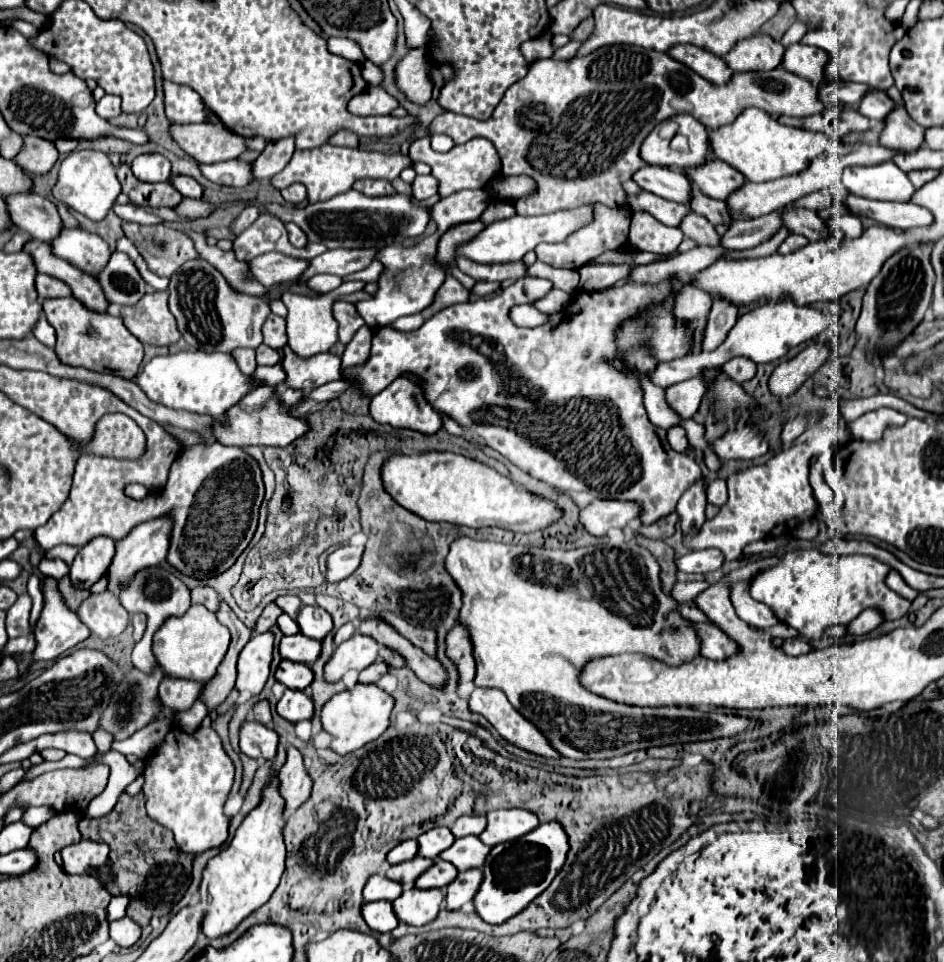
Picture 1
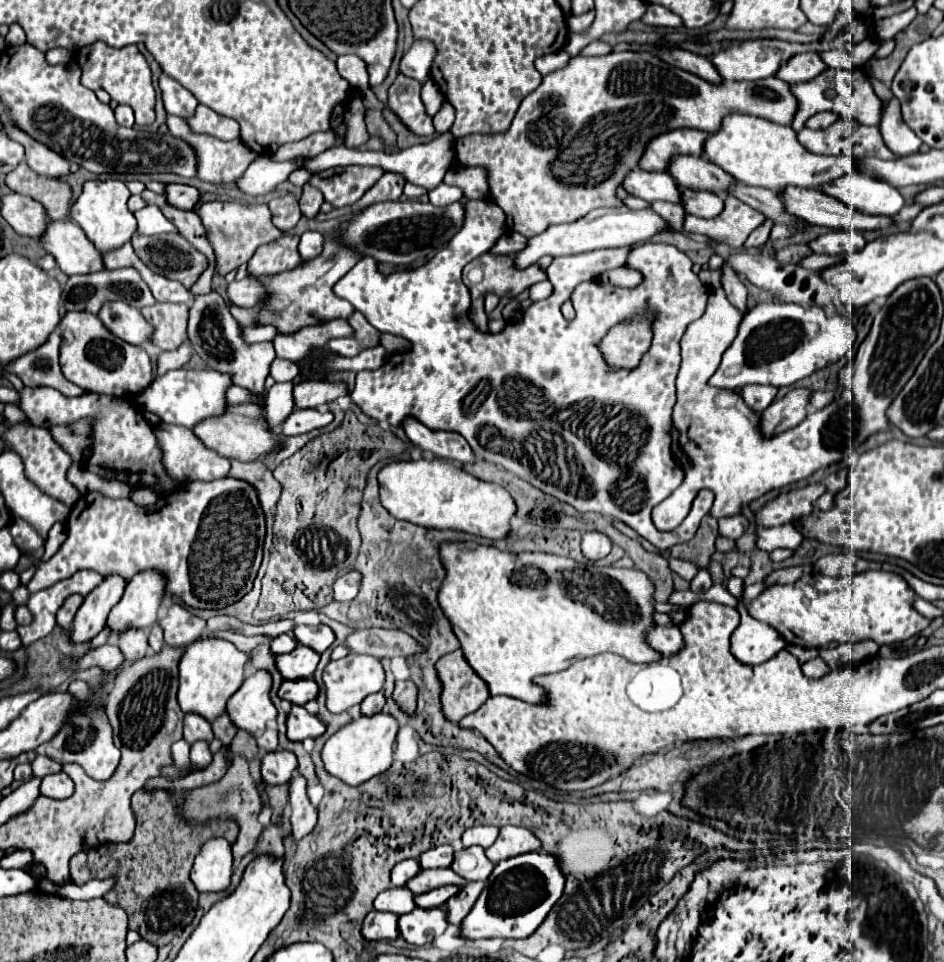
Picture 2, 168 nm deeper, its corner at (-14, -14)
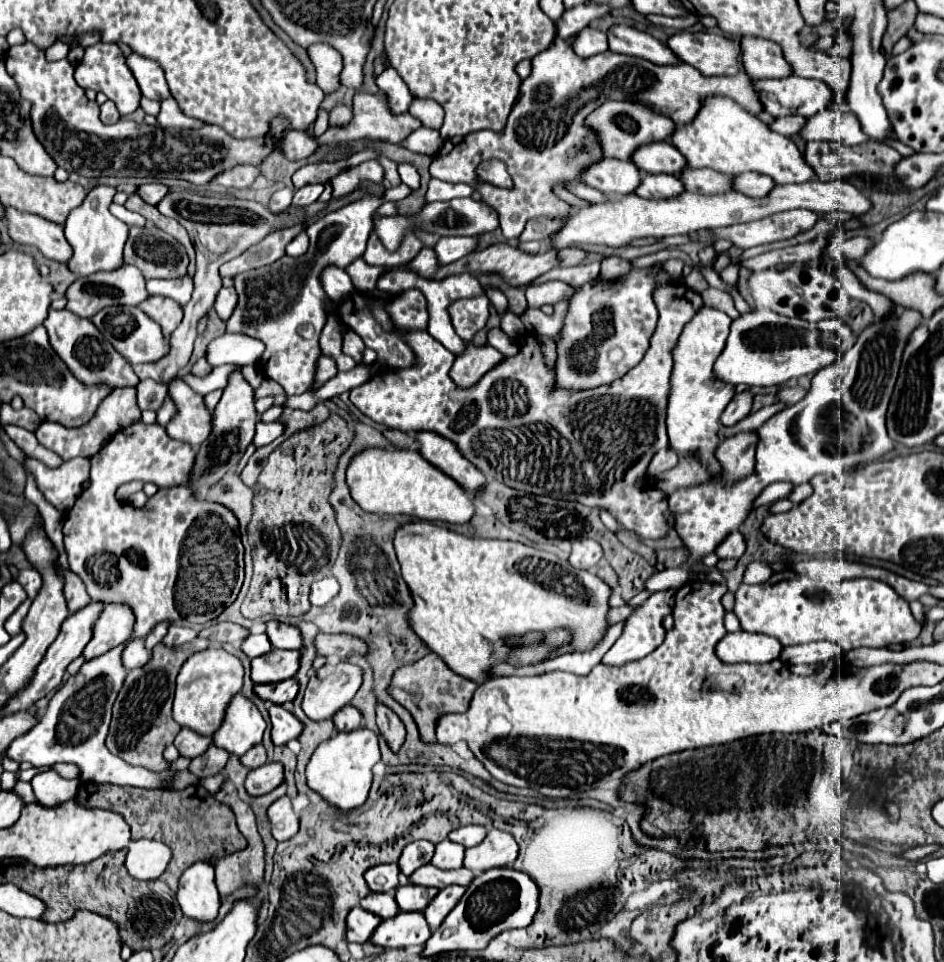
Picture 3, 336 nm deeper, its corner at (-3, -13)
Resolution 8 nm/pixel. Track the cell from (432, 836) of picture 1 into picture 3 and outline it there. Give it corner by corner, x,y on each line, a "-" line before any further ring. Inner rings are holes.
417,840
417,842
411,842
403,848
401,856
399,856
399,870
401,874
405,876
411,876
417,868
425,866
431,862
431,856
433,856
433,850
435,846
427,840

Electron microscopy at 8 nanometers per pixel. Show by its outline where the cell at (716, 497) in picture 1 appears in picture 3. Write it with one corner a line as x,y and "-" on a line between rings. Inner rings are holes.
735,530
735,534
727,536
727,540
719,546
719,550
715,550
715,554
721,560
723,558
735,558
735,560
739,560
743,556
743,552
745,552
745,540
743,540
743,536
737,530

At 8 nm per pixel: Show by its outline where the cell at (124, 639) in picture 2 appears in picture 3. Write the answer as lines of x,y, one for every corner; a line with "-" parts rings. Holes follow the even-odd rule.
131,640
127,644
127,648
123,650
123,666
127,670
145,666
149,662
149,658
151,658
151,652
147,656
147,648
145,648
145,642
143,640

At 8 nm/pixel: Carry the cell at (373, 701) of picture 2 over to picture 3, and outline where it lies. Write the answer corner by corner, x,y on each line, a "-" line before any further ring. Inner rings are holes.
345,706
343,710
339,710
335,716
333,716
333,722
335,722
335,728
339,732
351,732
351,730
357,730
361,728
361,712
353,706

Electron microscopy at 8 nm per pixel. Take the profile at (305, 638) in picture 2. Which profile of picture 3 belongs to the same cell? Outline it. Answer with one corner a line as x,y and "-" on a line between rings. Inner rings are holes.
267,620
265,634
273,648
279,648
279,650
299,650
301,648
301,634
295,626
287,626
279,620

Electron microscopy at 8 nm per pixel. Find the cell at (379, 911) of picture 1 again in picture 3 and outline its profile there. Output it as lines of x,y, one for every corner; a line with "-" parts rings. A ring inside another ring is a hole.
353,908
347,916
347,942
367,942
375,928
379,926
381,918
375,918
375,914
367,914
363,908

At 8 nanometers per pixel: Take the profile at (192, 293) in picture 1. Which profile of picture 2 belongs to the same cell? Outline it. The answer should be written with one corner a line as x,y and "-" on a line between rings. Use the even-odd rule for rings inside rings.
214,289
204,295
194,295
188,311
188,341
208,369
218,369
234,375
234,385
246,387
254,393
264,391
264,379
270,373
270,363
276,359
272,341
246,343
242,325
232,317
228,301

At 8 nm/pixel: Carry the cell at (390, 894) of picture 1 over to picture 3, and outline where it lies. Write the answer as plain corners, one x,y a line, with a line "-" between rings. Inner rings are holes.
371,892
369,896
365,896
361,900
361,908
379,916
381,920
393,918
399,912
395,898
391,894
385,894
385,892

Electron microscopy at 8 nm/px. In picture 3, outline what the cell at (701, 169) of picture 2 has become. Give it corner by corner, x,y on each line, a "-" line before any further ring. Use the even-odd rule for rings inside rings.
649,142
645,146
639,146
631,154
631,162
641,172
651,172
651,174
679,174
687,162
683,162
683,156
671,146
669,142

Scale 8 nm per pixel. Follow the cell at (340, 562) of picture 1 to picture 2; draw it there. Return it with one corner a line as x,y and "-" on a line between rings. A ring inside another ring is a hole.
350,569
334,581
334,601
352,601
362,585
362,573

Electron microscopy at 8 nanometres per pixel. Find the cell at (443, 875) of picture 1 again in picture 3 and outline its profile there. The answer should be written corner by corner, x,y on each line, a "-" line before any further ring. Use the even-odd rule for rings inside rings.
405,884
405,886
397,886
395,902
401,912
421,912
427,908
427,904
435,898
437,892
439,892
437,888

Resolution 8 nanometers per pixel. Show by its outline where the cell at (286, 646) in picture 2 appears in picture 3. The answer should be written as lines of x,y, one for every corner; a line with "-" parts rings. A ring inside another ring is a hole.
249,634
241,642
241,652
249,658
257,658
259,654
267,654
267,650
271,650
271,644
267,642
265,634

